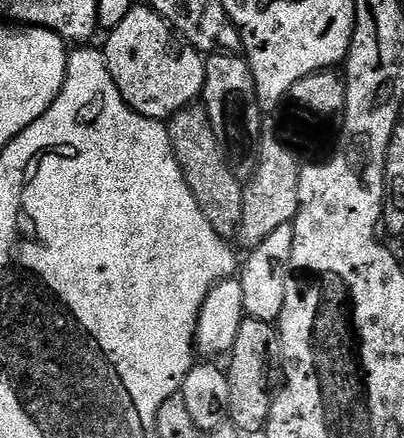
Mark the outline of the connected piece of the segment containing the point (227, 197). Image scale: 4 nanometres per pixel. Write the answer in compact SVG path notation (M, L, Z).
M193 102L174 113L172 119L167 121L167 126L176 161L194 194L194 202L198 202L202 214L206 214L206 222L210 222L210 226L214 226L220 236L235 237L242 222L245 185L242 180L240 184L239 178L228 169L228 164L224 161L225 149L214 134L210 114L204 109L203 103Z

